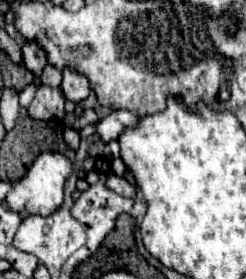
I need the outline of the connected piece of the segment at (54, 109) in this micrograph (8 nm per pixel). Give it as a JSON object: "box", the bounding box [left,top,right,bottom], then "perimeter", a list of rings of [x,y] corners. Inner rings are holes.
{"box":[28,85,64,121],"perimeter":[[[40,85],[34,101],[28,107],[28,113],[34,119],[42,119],[42,121],[50,121],[54,117],[62,119],[64,113],[64,93],[60,89],[52,89],[46,85]]]}

